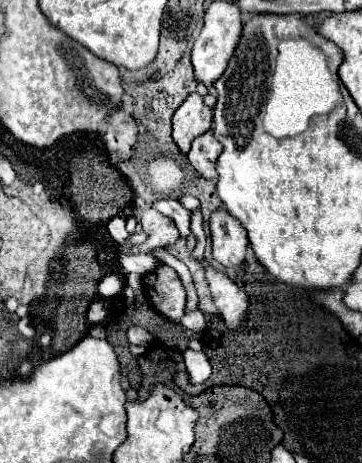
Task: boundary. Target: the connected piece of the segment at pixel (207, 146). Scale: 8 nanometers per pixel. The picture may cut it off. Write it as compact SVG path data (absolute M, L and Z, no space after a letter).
M207 131L191 143L191 151L187 157L197 173L201 173L209 181L215 181L217 179L215 163L221 153L223 153L223 145L219 145L213 131Z

